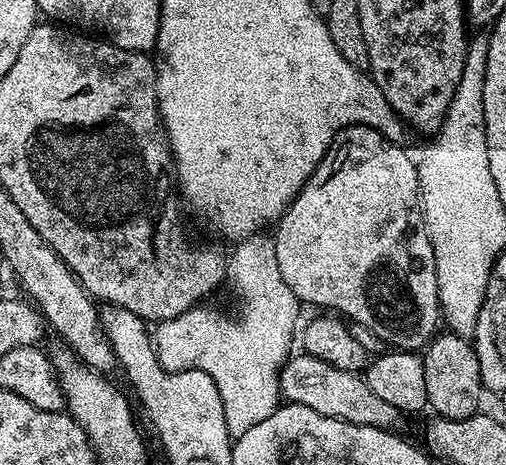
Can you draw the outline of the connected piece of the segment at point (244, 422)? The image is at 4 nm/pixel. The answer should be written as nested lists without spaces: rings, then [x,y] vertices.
[[[258,233],[240,240],[236,244],[237,247],[233,251],[233,259],[231,255],[231,283],[233,279],[233,287],[237,290],[237,295],[241,298],[241,308],[238,309],[237,315],[224,315],[221,311],[216,311],[210,305],[198,305],[192,307],[187,313],[179,313],[179,317],[171,317],[167,321],[156,324],[155,334],[152,336],[154,347],[156,347],[157,359],[161,362],[161,368],[165,371],[181,371],[181,370],[203,370],[208,376],[215,381],[215,386],[219,389],[219,396],[222,397],[223,414],[226,418],[227,429],[231,436],[236,437],[247,433],[247,429],[251,429],[251,425],[259,425],[259,421],[264,421],[267,417],[271,417],[271,413],[277,410],[282,402],[281,397],[281,368],[285,366],[285,362],[291,357],[291,352],[295,347],[295,331],[293,335],[293,322],[297,319],[297,314],[303,310],[301,300],[295,297],[295,293],[291,293],[291,289],[287,285],[287,281],[283,281],[283,272],[279,269],[279,260],[275,257],[275,241],[272,234]]]

